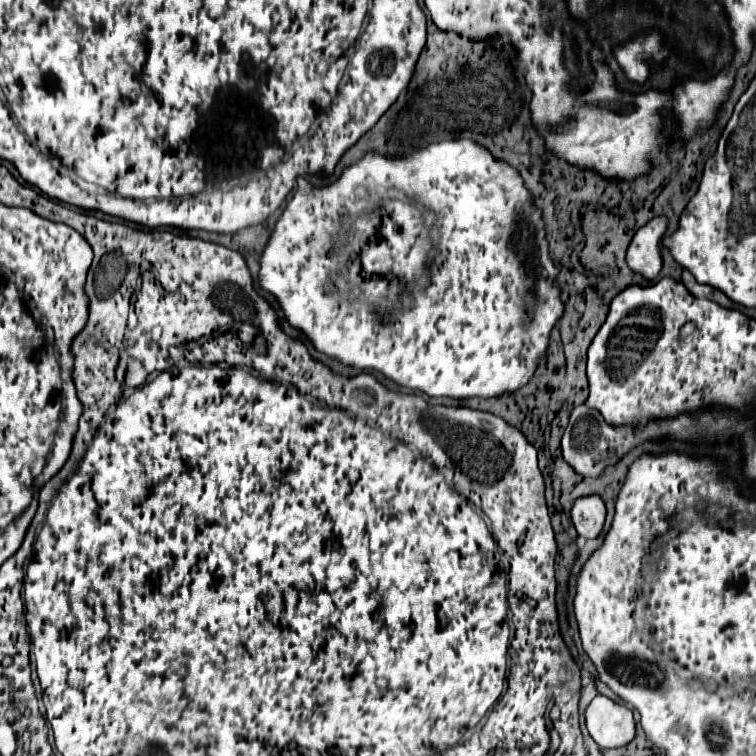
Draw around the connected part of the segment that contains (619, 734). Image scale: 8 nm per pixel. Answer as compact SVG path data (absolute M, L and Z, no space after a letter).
M596 696L586 708L586 726L600 748L620 748L630 744L636 736L632 710L606 696Z

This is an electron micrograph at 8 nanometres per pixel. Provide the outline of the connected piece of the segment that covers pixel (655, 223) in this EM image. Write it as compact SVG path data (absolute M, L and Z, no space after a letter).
M656 216L652 222L642 226L632 244L628 246L628 266L634 272L644 274L648 280L654 280L662 270L662 236L668 228L666 216Z

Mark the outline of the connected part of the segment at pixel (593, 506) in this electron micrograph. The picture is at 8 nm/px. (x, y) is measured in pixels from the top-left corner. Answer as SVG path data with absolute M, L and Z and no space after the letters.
M584 496L576 500L576 504L572 506L572 520L580 536L592 538L592 540L598 538L604 528L604 520L606 520L606 506L602 498Z

